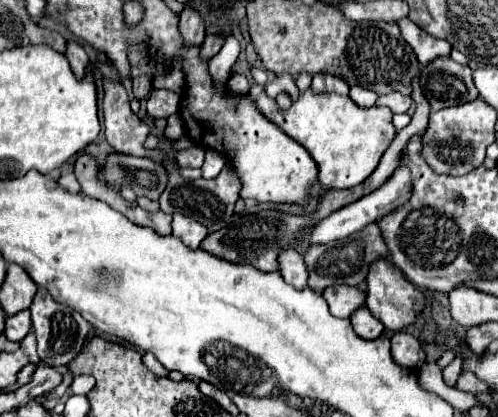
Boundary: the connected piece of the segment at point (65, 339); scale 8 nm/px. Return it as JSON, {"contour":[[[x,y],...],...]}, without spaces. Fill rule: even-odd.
{"contour":[[[44,287],[38,289],[30,311],[32,311],[32,329],[38,339],[40,361],[50,367],[64,367],[84,345],[84,339],[90,333],[90,325],[74,309],[68,309],[66,305],[56,303]]]}

